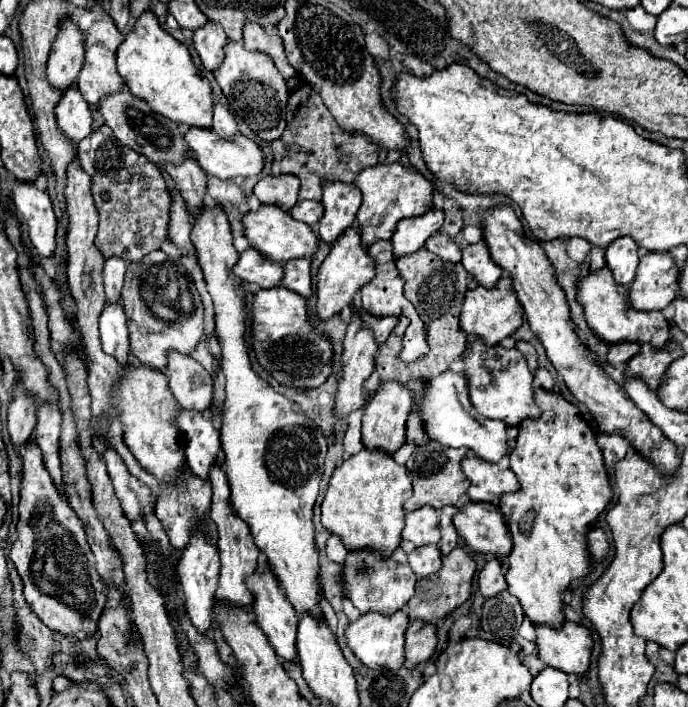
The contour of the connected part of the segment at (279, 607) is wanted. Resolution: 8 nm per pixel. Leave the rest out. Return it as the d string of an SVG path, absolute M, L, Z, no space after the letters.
M265 568L263 574L255 572L255 574L251 574L247 578L247 584L249 584L251 592L255 594L253 610L255 610L255 618L257 618L259 628L265 632L265 636L269 638L269 642L275 648L275 652L277 652L279 658L283 658L287 662L295 662L297 660L297 646L295 646L297 640L295 638L297 638L297 624L299 624L299 620L297 620L295 610L287 602L285 594L283 594L283 590L279 586L279 582L275 580L273 572L269 568Z

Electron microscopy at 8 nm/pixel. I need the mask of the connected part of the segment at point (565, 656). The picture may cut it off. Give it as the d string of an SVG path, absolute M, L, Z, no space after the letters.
M565 622L563 628L551 630L547 626L537 628L539 658L561 672L583 676L591 664L593 636L585 626Z

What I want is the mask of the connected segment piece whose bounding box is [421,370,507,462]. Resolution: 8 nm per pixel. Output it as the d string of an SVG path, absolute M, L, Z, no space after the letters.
M443 372L429 380L427 396L423 396L421 404L421 416L425 420L427 434L431 436L431 442L439 442L443 446L471 448L479 458L487 462L499 462L507 454L507 424L503 420L489 420L485 416L471 416L463 404L459 402L457 384L465 386L465 374L463 372Z

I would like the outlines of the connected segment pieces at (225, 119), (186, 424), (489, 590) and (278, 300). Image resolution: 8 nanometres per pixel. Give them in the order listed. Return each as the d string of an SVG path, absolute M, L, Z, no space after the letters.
M215 102L215 114L213 114L213 130L221 138L231 138L239 134L237 118L228 106Z
M179 410L177 426L189 438L191 444L185 446L191 472L203 480L209 480L209 470L219 462L221 454L219 432L215 430L213 422L207 420L203 414L187 410Z
M489 560L485 564L485 568L479 572L479 592L483 594L483 598L493 598L499 592L507 590L507 582L503 576L503 564L499 560Z
M309 258L289 260L285 264L283 286L259 290L255 294L255 300L253 300L253 348L257 352L259 364L279 384L293 386L293 388L317 388L323 382L327 382L327 378L331 374L333 346L323 334L315 332L313 324L309 320L309 314L307 314L305 298L309 298L313 292L311 290L311 260Z

